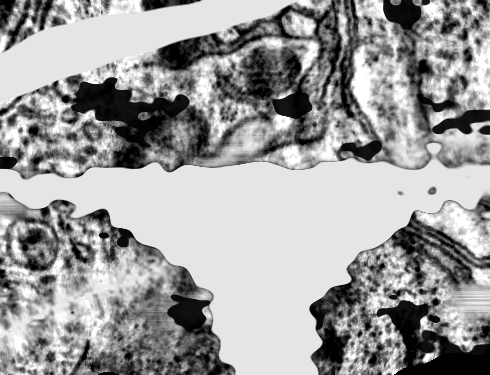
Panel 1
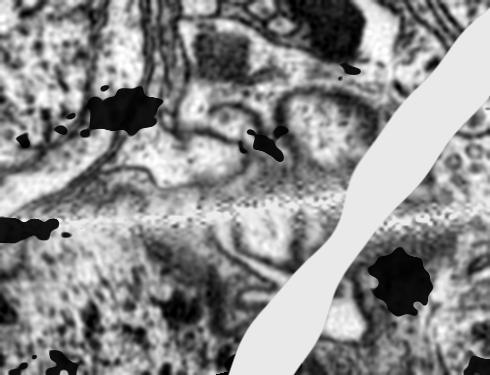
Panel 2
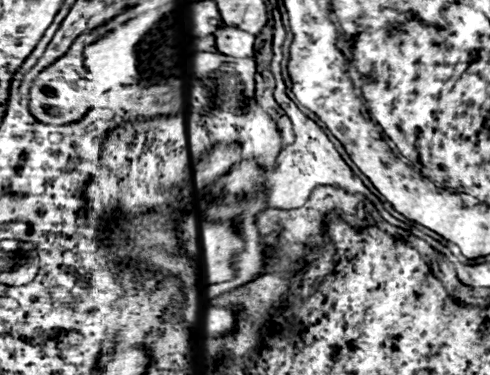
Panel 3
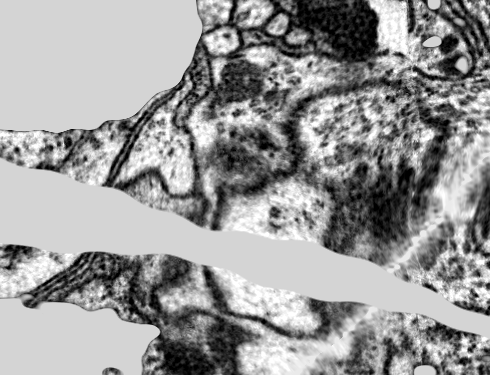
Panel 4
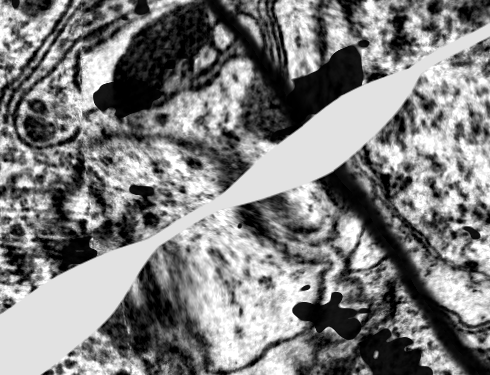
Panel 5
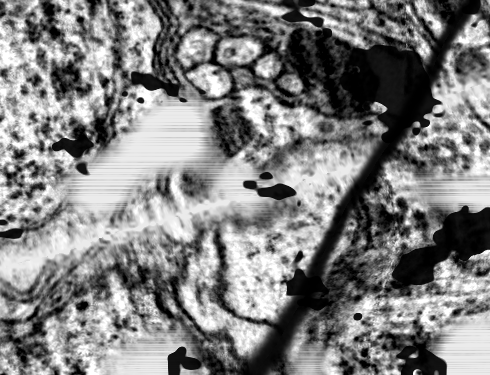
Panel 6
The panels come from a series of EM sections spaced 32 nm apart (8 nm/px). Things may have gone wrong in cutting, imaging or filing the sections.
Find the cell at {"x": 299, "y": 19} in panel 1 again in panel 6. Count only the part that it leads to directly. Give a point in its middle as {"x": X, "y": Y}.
{"x": 212, "y": 80}

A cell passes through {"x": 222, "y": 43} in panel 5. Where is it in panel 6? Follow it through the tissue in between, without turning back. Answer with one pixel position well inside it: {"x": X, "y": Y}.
{"x": 269, "y": 68}

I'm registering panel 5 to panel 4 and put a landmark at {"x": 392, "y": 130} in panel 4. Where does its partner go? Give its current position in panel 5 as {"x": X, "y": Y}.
{"x": 115, "y": 195}

